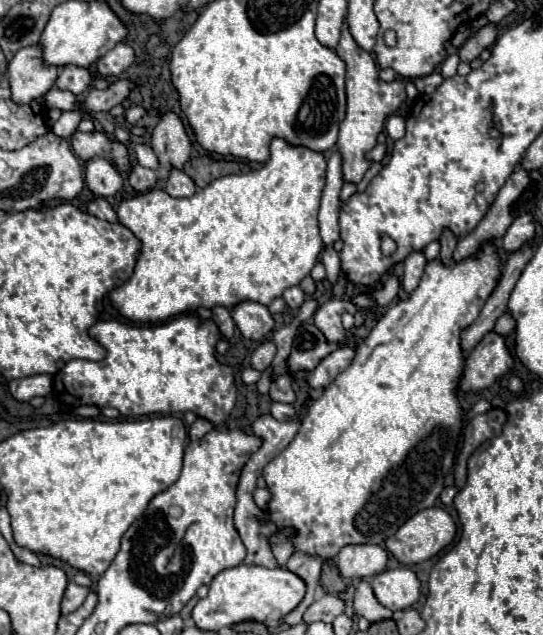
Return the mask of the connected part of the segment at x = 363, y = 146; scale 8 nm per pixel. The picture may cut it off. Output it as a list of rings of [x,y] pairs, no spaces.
[[[342,27],[342,39],[336,49],[338,57],[346,63],[346,97],[348,97],[348,109],[346,109],[346,119],[340,125],[340,135],[336,147],[342,153],[344,159],[344,181],[354,181],[358,183],[366,169],[370,167],[370,161],[366,161],[364,153],[370,151],[376,145],[376,137],[384,127],[384,121],[388,115],[398,111],[402,101],[406,99],[404,93],[404,79],[396,79],[392,83],[386,83],[378,77],[376,61],[372,59],[370,53],[360,49],[352,35],[348,33],[348,27]]]

